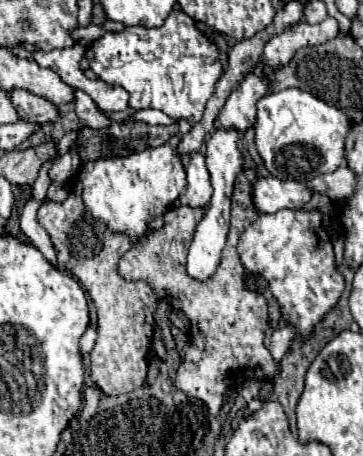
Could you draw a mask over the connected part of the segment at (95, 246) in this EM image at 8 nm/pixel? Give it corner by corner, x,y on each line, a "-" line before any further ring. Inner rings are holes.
70,194
64,202
46,200
38,208
38,222
52,238
52,244
58,252
58,264
62,264
70,274
78,278
96,306
98,338
94,350
90,352
92,380
110,396
140,388
148,372
146,356
158,298
146,282
124,282
116,272
118,260
124,256
124,252
130,250
128,238
124,234
110,232
102,222
86,216
82,200
76,194

